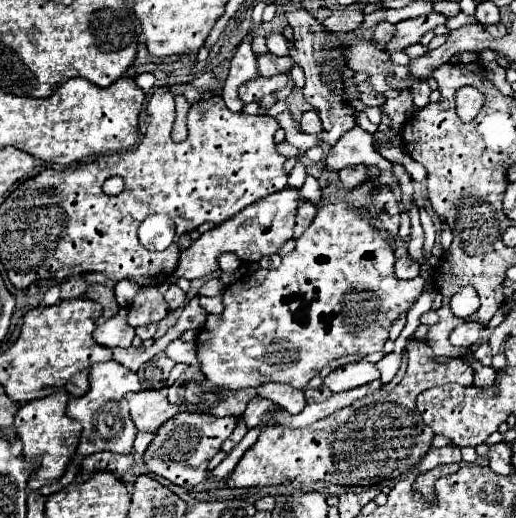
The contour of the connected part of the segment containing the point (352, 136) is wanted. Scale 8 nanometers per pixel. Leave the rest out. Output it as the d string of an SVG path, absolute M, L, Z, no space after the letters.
M354 127L348 131L326 155L324 159L330 171L342 171L344 167L354 165L378 165L382 171L392 173L392 163L378 155L372 147L372 135L366 133L362 127Z

